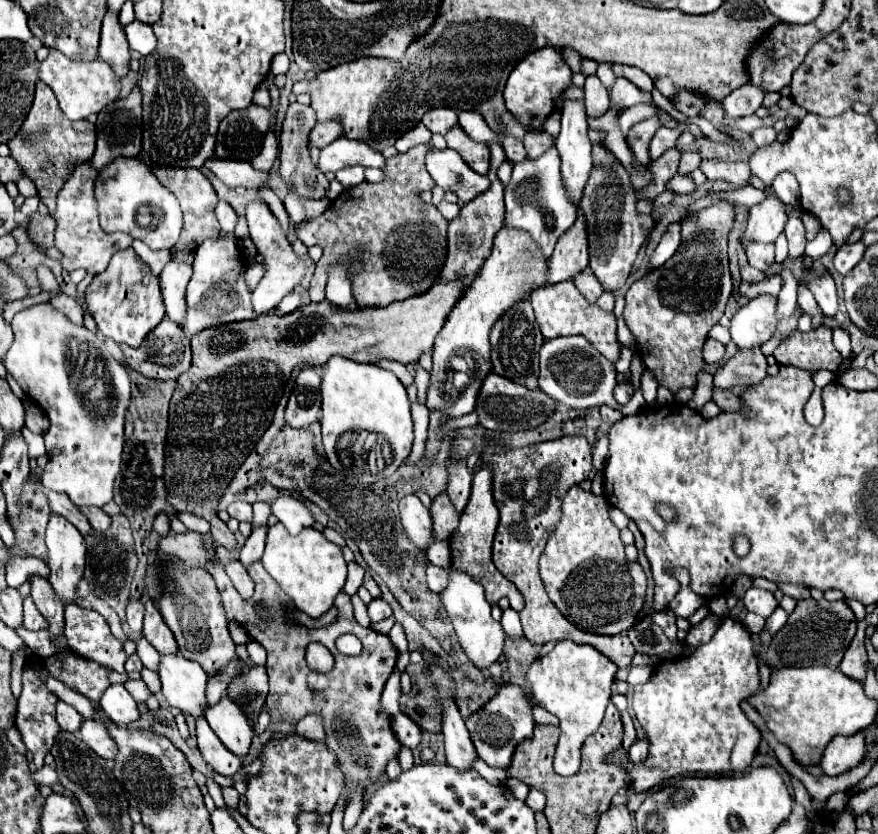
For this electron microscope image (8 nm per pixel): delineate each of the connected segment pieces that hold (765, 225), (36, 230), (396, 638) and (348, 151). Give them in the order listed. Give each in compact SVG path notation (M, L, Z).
M766 197L762 205L750 209L742 247L746 249L748 243L774 243L776 237L784 231L786 219L788 217L784 211L784 203L774 197Z
M34 213L28 225L28 235L34 243L42 247L54 245L54 229L56 229L56 217L54 215L40 215Z
M396 623L396 625L392 627L392 631L388 633L388 637L392 639L394 647L396 647L400 653L408 651L408 641L406 641L406 635L404 635L404 629L402 629L402 625L400 625L400 623Z
M338 137L330 145L320 151L318 167L320 171L338 171L348 165L362 165L362 167L378 167L384 169L382 153L368 147L364 141L354 141L348 137Z

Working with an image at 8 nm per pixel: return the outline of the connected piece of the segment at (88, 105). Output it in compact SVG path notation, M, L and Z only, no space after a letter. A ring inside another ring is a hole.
M50 49L50 55L46 61L42 61L38 75L54 91L64 115L72 121L86 119L88 115L98 113L104 105L116 101L118 93L120 93L120 77L114 75L114 71L112 71L112 67L108 67L108 63L104 63L100 59L90 61L90 63L72 61L56 49Z

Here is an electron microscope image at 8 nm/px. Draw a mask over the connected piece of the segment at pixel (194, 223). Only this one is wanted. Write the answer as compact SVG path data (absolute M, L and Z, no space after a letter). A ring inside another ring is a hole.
M156 167L154 173L160 179L160 183L164 183L164 187L168 187L176 195L176 199L182 207L182 213L184 213L184 227L182 227L180 241L176 243L176 249L178 251L196 251L202 241L220 239L220 225L216 223L216 217L214 217L214 207L218 203L218 197L216 197L212 183L208 181L208 177L202 175L200 169Z

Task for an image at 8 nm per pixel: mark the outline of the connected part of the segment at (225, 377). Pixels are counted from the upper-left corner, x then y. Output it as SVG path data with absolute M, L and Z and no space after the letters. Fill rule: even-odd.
M446 283L446 285L432 285L426 293L422 295L416 295L416 297L410 297L406 301L398 301L398 303L392 303L388 307L382 307L382 309L356 309L356 311L350 311L350 309L340 309L328 301L320 301L320 303L308 303L308 305L302 305L298 307L296 311L288 313L288 315L270 315L270 313L264 313L264 315L258 315L256 319L248 319L248 321L240 321L240 323L228 323L228 325L216 325L216 327L208 327L200 333L196 333L192 337L192 367L182 373L178 377L178 385L176 385L176 391L170 399L170 413L168 413L168 437L166 437L166 447L164 447L164 485L166 485L166 501L168 505L176 511L176 513L182 513L182 511L188 511L188 513L194 513L194 515L200 515L204 517L210 527L212 527L212 537L216 539L218 545L234 551L236 547L236 539L234 539L234 533L226 527L224 521L220 521L220 517L216 515L216 507L228 487L228 483L232 481L234 473L240 469L240 465L244 463L244 459L250 455L250 451L254 449L254 445L258 443L258 439L264 435L264 431L270 427L272 423L272 417L274 417L274 409L282 397L282 391L284 391L284 385L286 381L290 379L292 375L292 369L298 367L298 365L324 365L330 357L334 355L340 355L340 357L346 357L346 359L352 359L352 361L358 361L358 363L378 363L382 359L388 359L388 361L398 361L398 363L416 363L418 357L426 351L432 349L434 345L434 339L440 331L440 327L444 325L444 317L448 317L448 311L452 309L452 303L456 303L456 299L460 299L460 295L464 293L464 289L460 287L460 283ZM256 387L262 387L262 391L256 391Z

